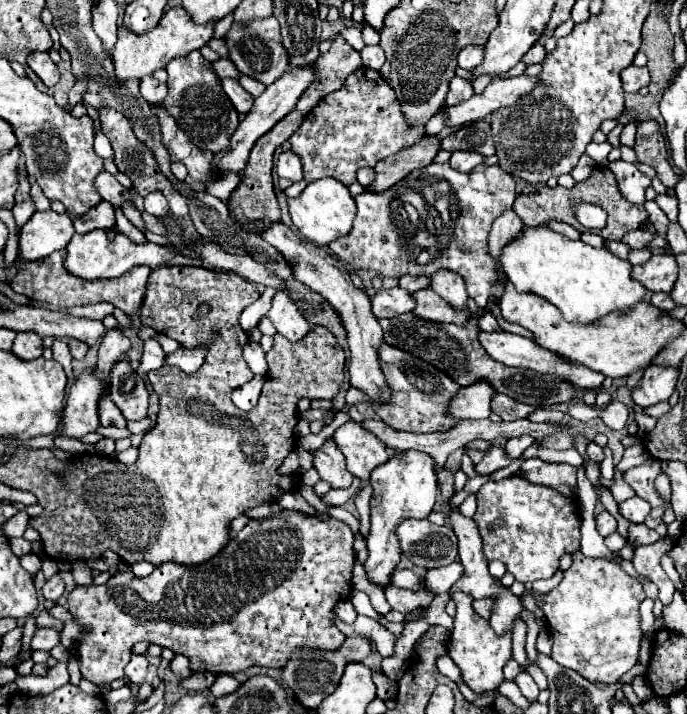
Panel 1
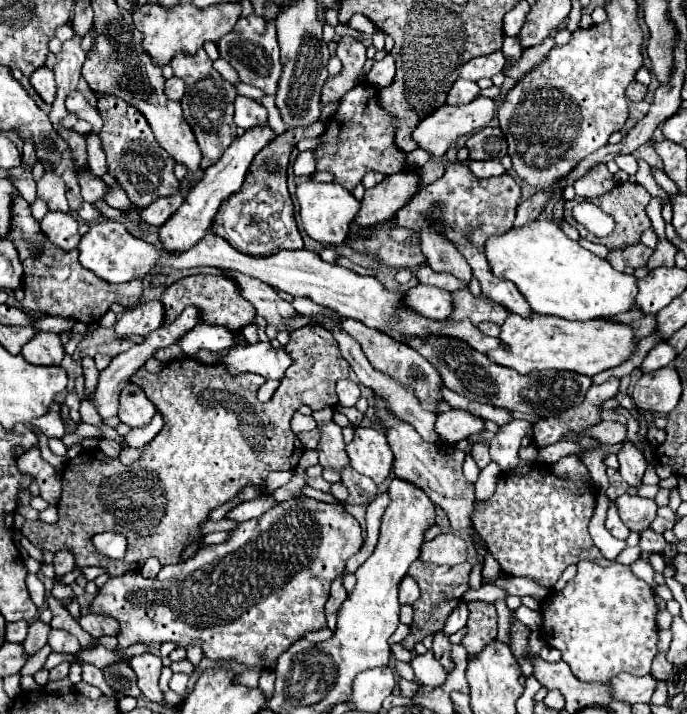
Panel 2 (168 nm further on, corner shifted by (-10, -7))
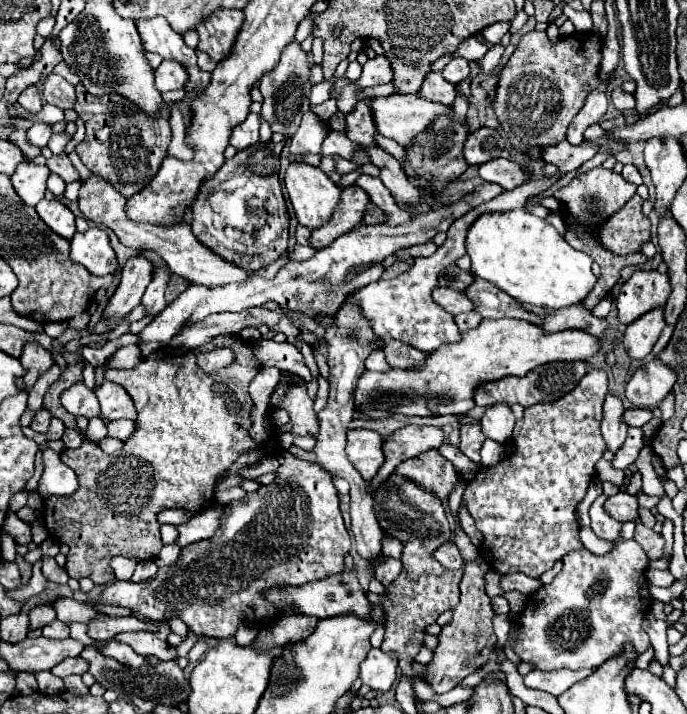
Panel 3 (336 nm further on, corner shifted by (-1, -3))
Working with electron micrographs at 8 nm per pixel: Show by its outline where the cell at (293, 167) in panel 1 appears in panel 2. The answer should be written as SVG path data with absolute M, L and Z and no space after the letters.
M304 151L304 153L298 153L296 161L294 161L294 175L312 175L314 173L314 155L310 151Z

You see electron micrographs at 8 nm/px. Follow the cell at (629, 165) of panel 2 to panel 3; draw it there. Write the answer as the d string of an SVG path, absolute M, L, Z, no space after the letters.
M625 165L621 177L623 177L625 181L633 183L633 185L641 185L641 183L643 183L643 179L641 179L641 175L639 175L639 171L637 171L635 165Z

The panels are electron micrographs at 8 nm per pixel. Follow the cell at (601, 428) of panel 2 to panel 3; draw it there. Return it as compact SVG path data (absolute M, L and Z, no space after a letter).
M633 407L633 409L627 409L625 415L623 415L625 423L631 425L631 427L643 427L651 417L653 417L651 409L645 409L645 407Z

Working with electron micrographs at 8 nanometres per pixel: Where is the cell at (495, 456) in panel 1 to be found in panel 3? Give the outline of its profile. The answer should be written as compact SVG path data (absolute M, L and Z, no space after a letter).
M497 403L493 407L487 407L485 415L481 417L481 427L483 427L485 437L489 437L497 443L505 443L511 439L513 425L515 425L513 411L505 403Z

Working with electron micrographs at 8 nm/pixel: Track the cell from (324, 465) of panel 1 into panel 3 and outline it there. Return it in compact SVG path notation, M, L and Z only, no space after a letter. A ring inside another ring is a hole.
M287 373L291 383L281 397L279 407L289 411L291 417L291 432L281 434L279 443L282 449L288 449L293 444L294 436L317 435L319 431L319 421L317 413L313 411L313 399L307 395L307 383L301 377L295 377L293 373ZM281 439L281 442L280 442Z

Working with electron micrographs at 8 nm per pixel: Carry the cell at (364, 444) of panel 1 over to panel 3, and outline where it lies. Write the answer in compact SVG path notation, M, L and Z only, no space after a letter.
M355 429L347 433L347 457L365 481L371 481L383 465L383 437L369 429Z

